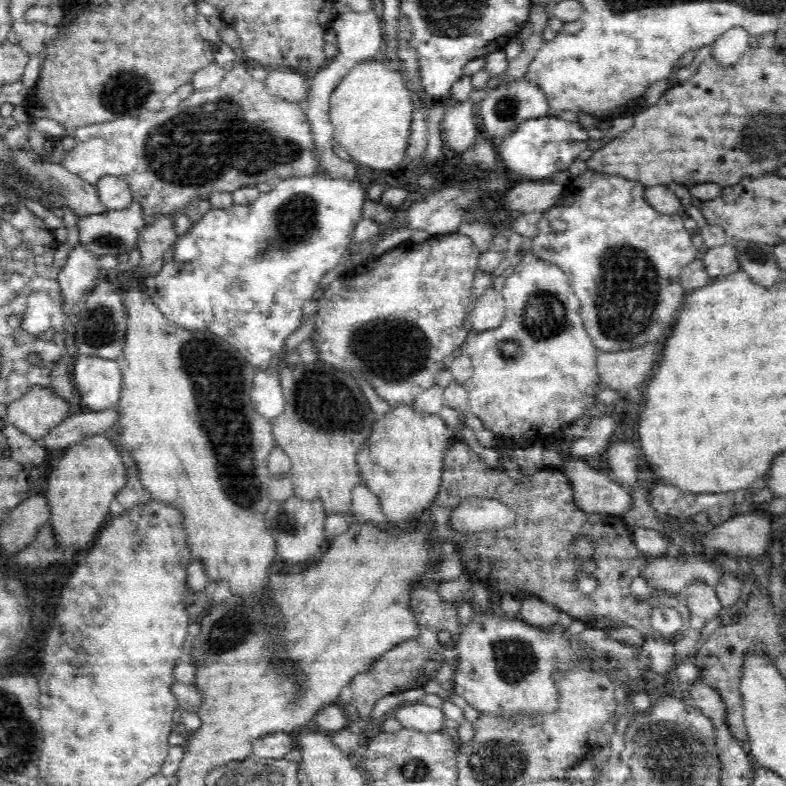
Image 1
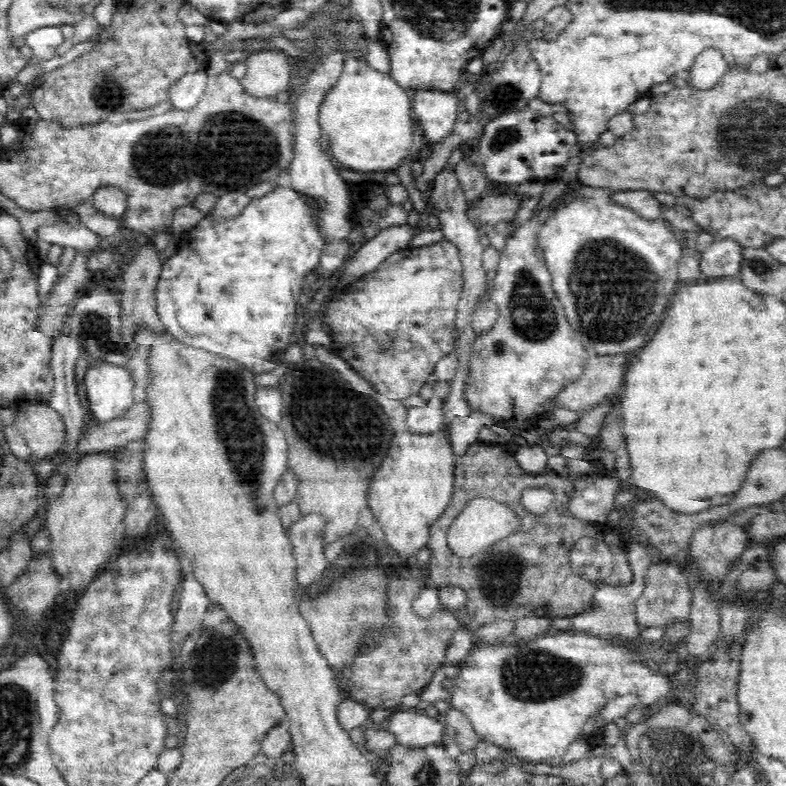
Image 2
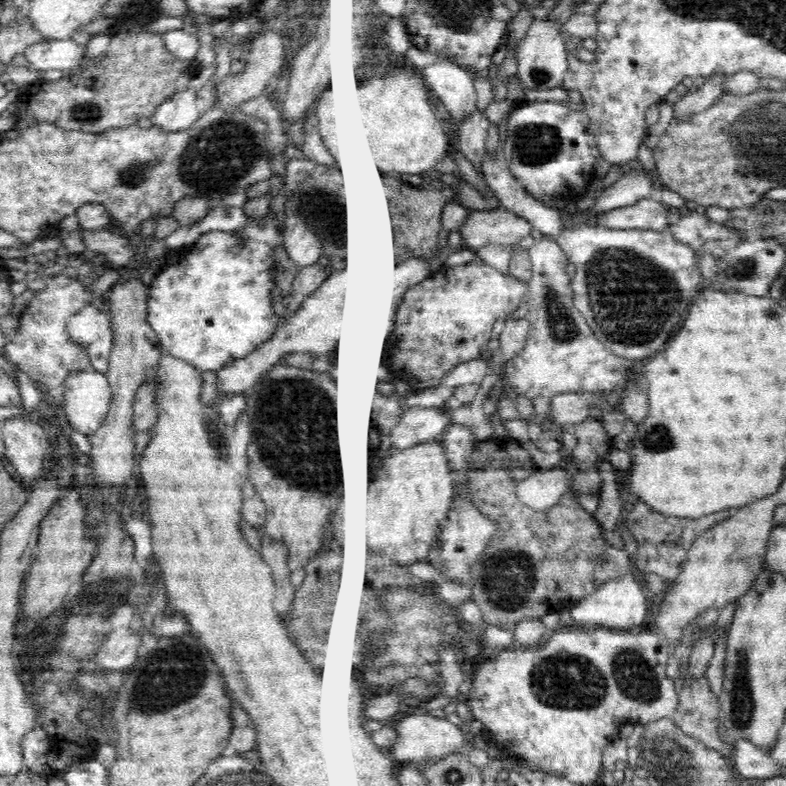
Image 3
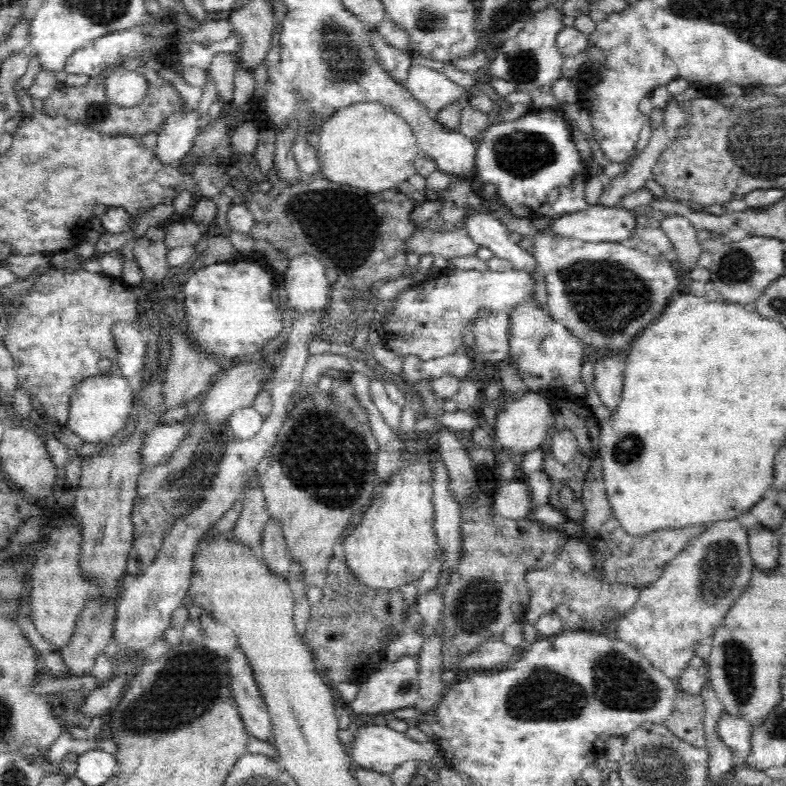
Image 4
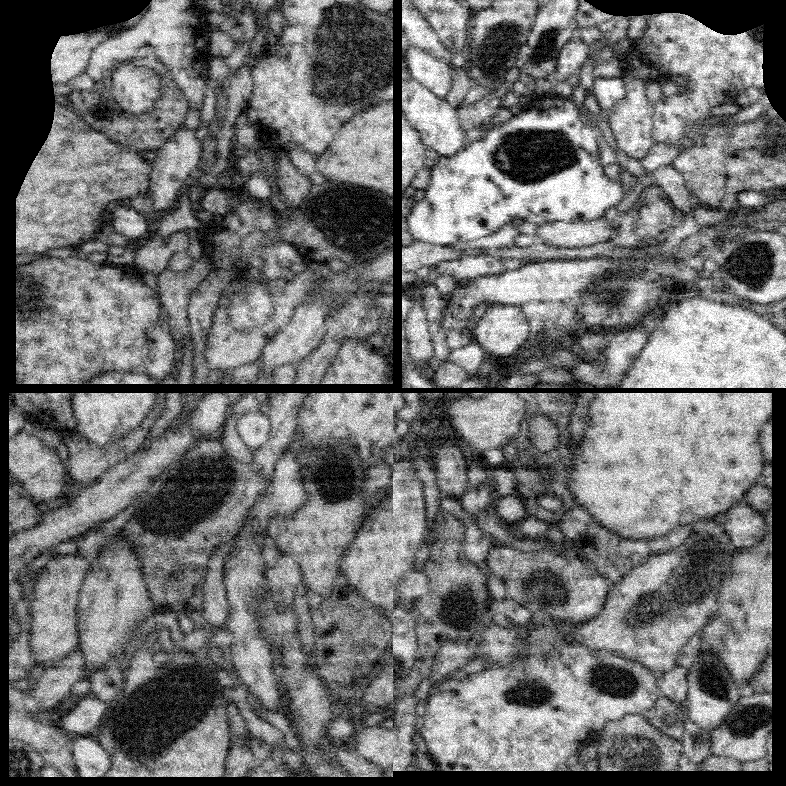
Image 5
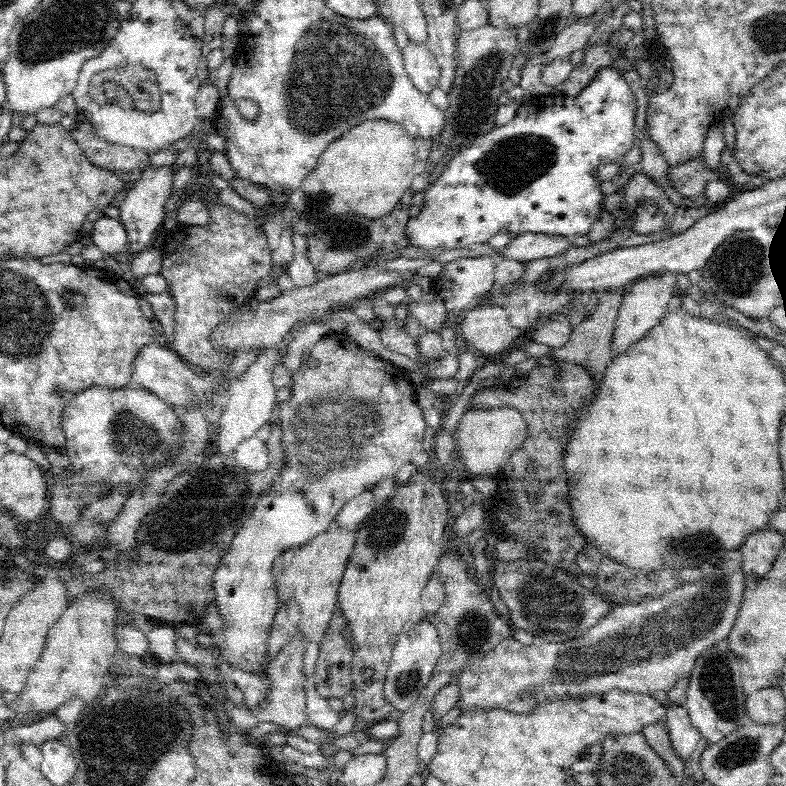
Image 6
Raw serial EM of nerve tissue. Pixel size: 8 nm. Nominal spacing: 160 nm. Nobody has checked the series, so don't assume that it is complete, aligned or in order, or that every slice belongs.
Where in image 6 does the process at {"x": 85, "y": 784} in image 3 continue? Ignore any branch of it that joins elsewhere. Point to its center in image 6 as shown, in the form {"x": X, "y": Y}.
{"x": 58, "y": 764}

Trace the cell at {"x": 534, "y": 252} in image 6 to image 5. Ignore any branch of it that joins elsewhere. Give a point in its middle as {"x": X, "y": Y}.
{"x": 582, "y": 234}

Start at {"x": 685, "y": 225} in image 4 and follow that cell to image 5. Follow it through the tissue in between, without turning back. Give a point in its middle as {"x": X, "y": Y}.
{"x": 672, "y": 183}

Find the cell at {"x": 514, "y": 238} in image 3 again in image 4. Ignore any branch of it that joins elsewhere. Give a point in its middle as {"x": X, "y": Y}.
{"x": 458, "y": 243}

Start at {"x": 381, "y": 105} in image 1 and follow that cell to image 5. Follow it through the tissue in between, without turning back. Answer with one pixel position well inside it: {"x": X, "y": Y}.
{"x": 386, "y": 149}

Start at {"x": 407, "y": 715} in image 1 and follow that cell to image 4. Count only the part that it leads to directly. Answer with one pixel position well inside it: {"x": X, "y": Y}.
{"x": 381, "y": 749}

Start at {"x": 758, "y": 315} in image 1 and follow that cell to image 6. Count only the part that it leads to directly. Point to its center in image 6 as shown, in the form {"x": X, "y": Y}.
{"x": 681, "y": 458}

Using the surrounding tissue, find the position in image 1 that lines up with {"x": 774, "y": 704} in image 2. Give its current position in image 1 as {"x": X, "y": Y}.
{"x": 765, "y": 702}

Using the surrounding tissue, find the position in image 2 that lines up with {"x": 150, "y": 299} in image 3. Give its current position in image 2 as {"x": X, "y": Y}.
{"x": 165, "y": 295}

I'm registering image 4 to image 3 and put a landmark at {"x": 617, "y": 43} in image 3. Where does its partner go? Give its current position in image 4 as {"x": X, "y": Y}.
{"x": 605, "y": 47}

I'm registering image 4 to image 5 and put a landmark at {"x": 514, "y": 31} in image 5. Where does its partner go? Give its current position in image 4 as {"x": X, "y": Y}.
{"x": 506, "y": 37}

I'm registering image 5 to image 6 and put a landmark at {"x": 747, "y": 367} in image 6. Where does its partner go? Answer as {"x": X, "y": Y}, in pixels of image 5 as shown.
{"x": 758, "y": 361}

